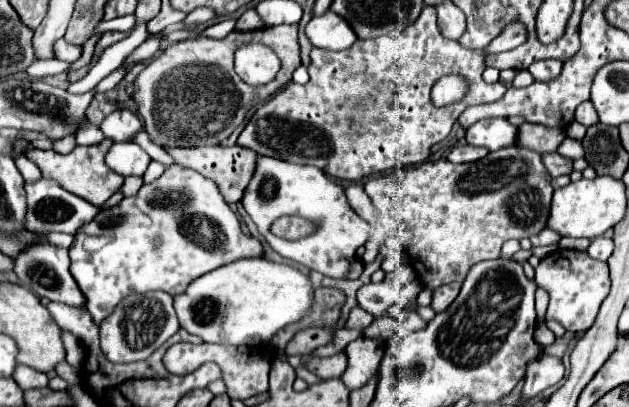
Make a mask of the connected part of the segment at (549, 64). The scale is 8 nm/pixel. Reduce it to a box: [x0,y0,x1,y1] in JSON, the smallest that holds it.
[529,60,563,82]

